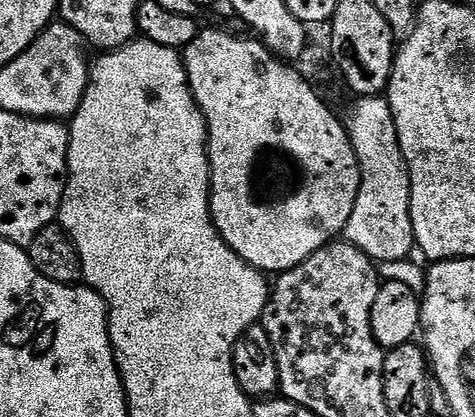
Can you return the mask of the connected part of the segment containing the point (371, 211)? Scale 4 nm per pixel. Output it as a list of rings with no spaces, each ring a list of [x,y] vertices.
[[[379,95],[362,96],[353,101],[348,120],[346,116],[346,127],[356,160],[360,163],[360,185],[354,210],[346,222],[342,236],[377,265],[396,264],[399,260],[406,259],[416,248],[410,214],[412,187],[406,158],[398,142],[394,114],[387,99]]]

